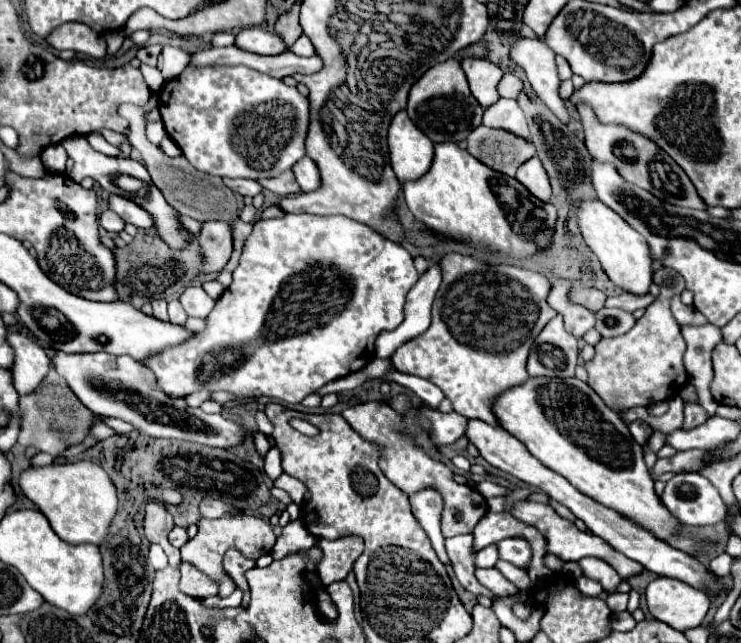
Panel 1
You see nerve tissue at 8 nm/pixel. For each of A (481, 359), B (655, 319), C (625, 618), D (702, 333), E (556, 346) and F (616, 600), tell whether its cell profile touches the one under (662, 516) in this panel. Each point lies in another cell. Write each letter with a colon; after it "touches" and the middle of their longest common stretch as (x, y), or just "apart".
A: touches (499, 395)
B: touches (599, 395)
C: apart
D: apart
E: touches (552, 377)
F: apart

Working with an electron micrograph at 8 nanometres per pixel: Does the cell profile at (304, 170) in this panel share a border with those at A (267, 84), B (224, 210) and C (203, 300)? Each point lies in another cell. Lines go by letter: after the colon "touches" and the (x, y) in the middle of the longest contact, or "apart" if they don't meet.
A: touches (297, 161)
B: apart
C: apart

